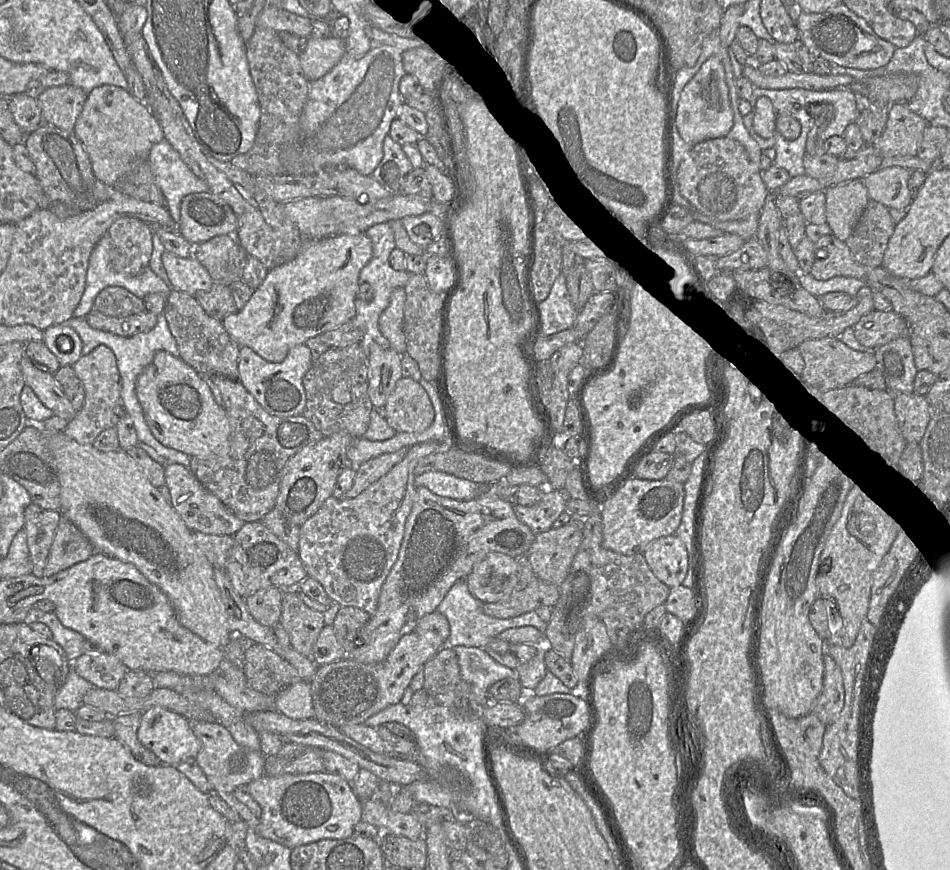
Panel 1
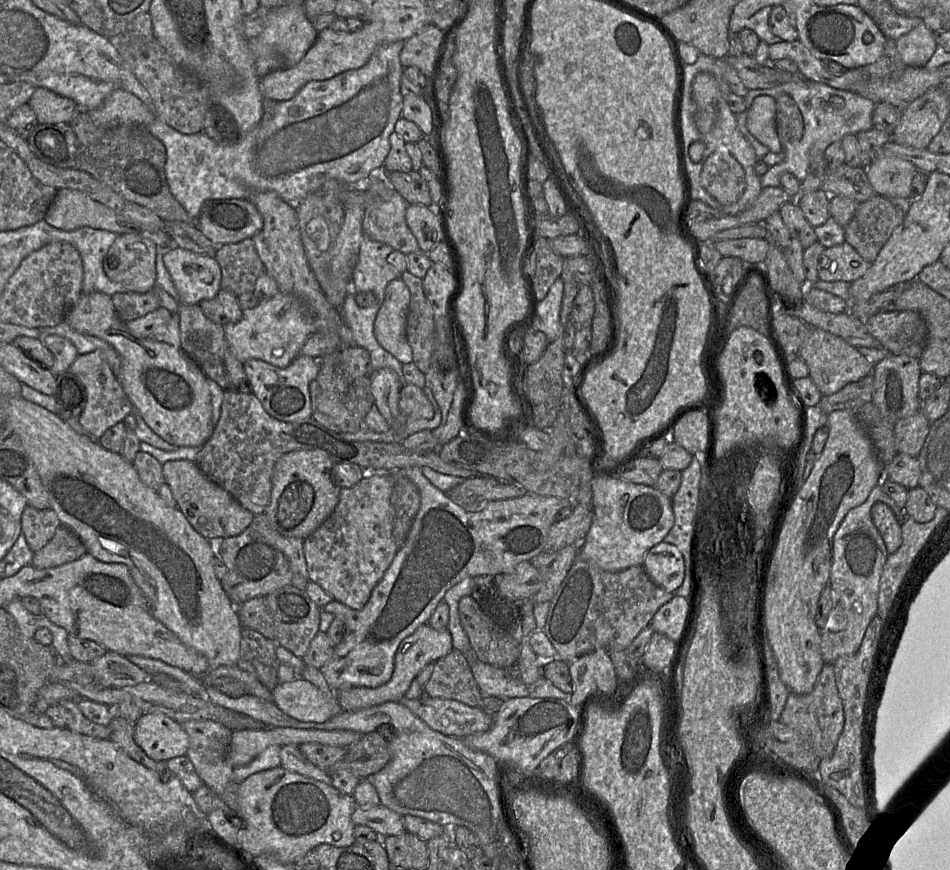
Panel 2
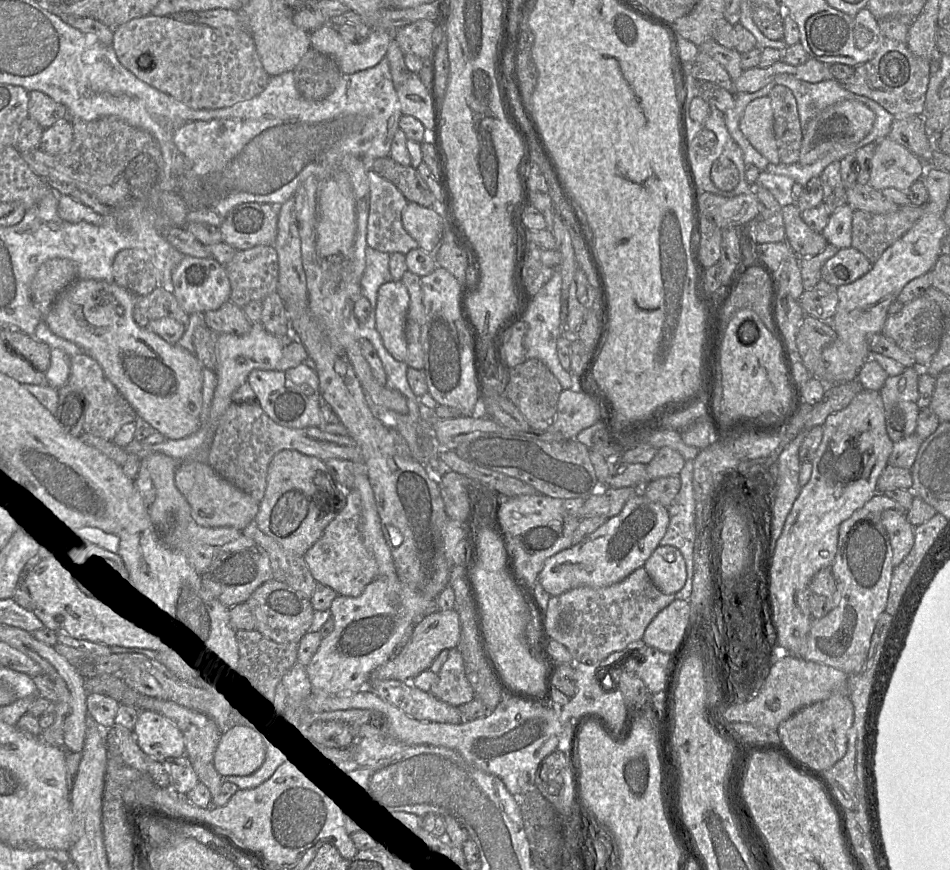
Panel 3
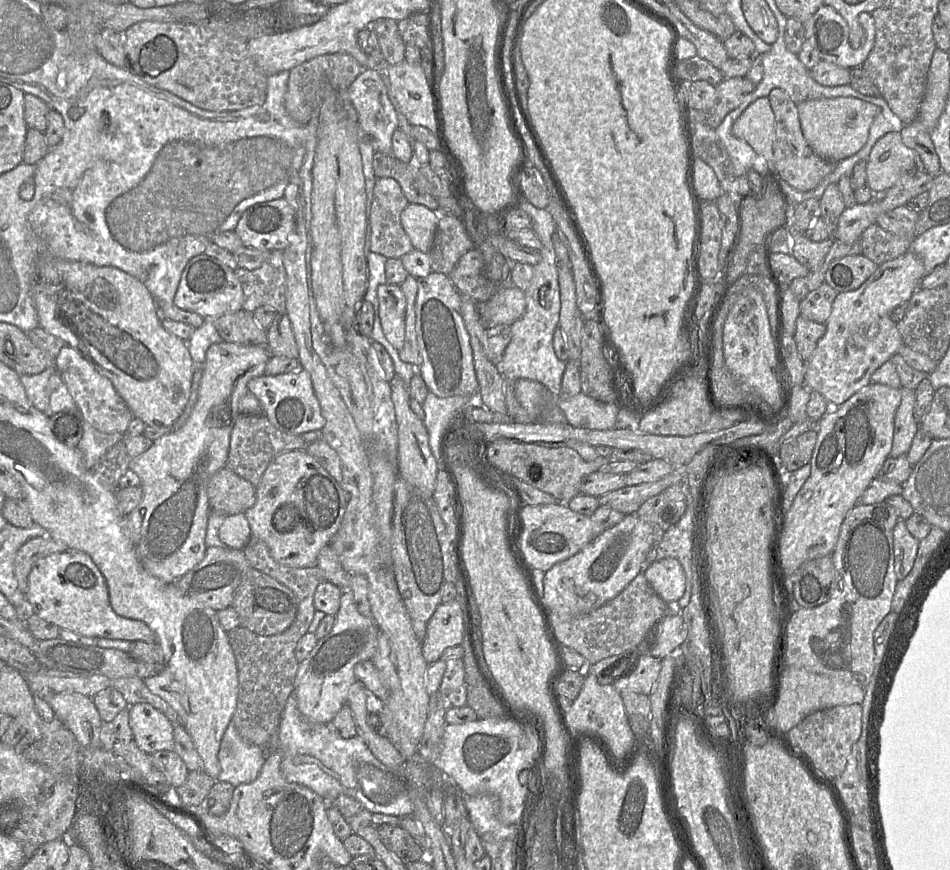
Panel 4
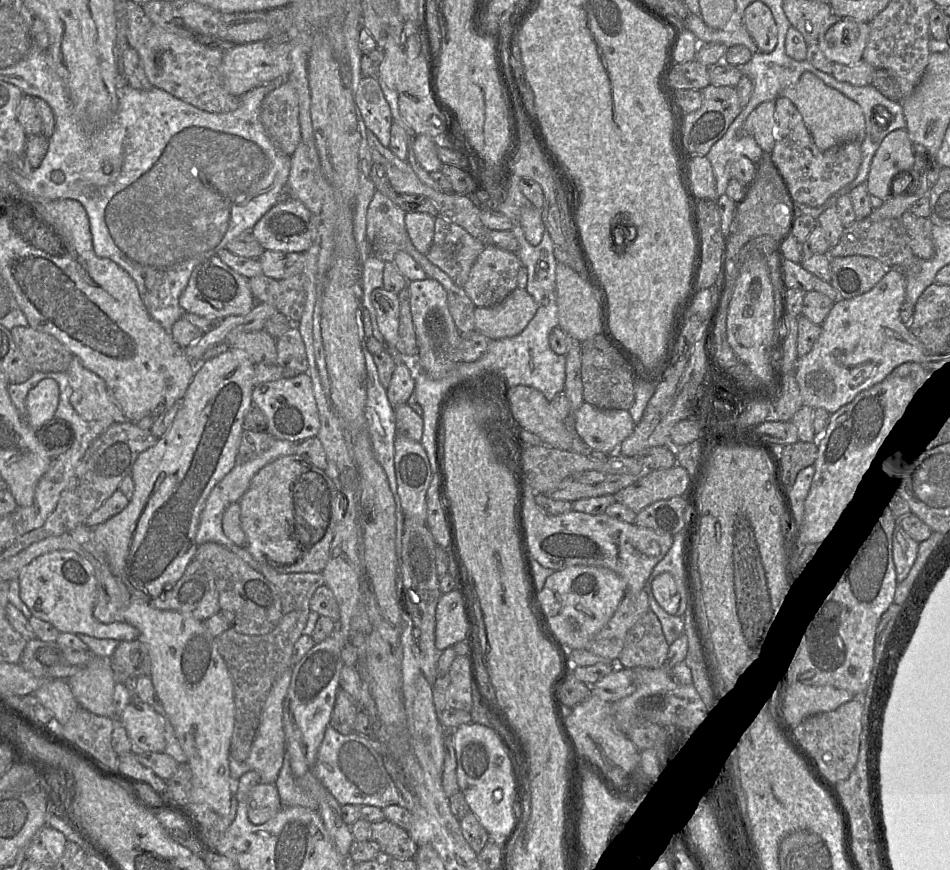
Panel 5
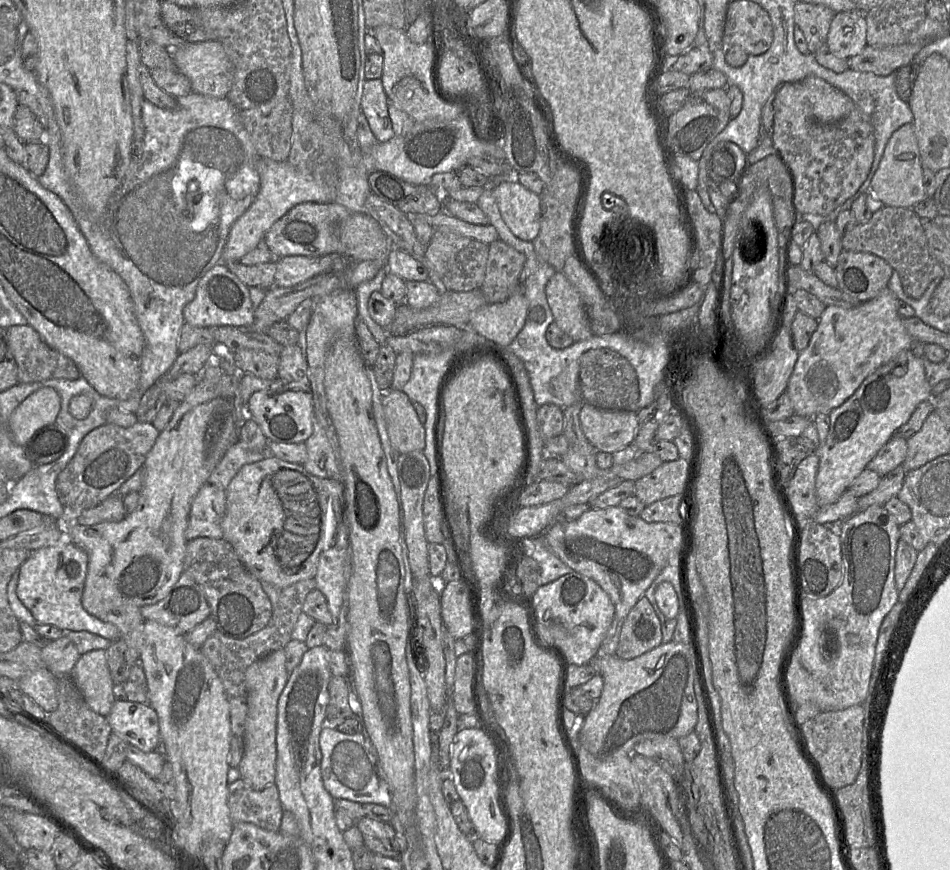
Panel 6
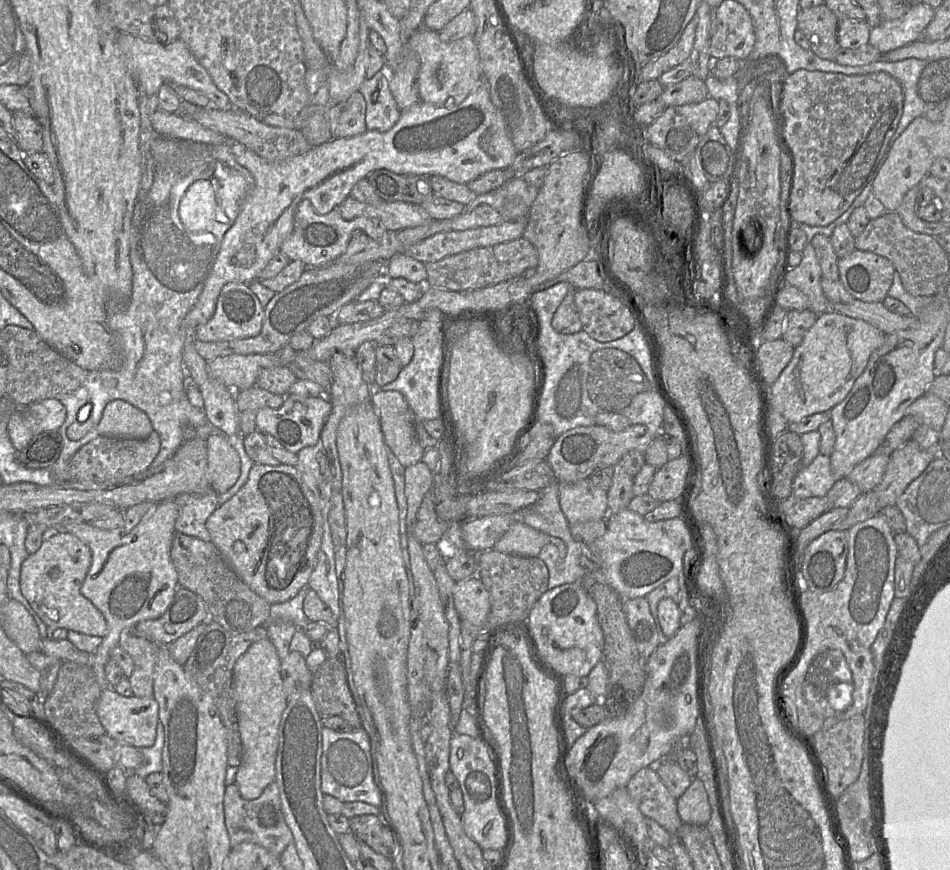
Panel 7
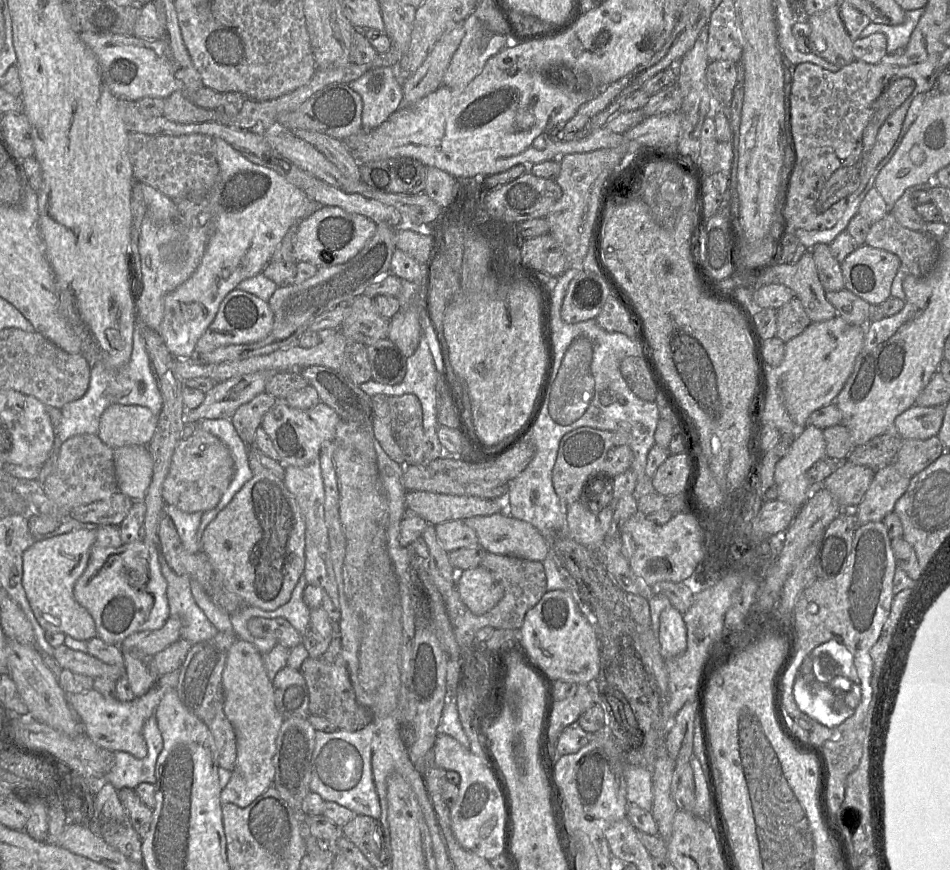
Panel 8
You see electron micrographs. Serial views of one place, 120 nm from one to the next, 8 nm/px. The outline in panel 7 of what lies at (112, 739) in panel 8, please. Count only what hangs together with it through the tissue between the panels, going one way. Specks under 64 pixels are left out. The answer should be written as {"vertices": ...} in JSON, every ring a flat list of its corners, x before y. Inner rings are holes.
{"vertices":[[112,688,101,689,96,704,97,716,106,731,106,735,136,748,152,747,156,739,156,727,159,721,158,703,151,697,123,697]]}

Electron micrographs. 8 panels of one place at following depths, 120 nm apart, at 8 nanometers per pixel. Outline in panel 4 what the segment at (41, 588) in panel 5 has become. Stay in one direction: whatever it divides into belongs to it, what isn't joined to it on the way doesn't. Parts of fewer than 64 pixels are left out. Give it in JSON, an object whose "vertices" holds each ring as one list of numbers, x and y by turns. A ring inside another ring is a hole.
{"vertices":[[64,551,40,558,29,573,25,596,37,616,72,633,86,637,156,643,156,636,147,624,119,616,113,610,105,579,91,557,85,553]]}

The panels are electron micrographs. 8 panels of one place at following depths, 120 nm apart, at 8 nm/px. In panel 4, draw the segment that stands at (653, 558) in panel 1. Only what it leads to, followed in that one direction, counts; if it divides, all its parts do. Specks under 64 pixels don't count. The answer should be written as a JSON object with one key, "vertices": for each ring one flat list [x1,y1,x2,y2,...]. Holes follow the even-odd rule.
{"vertices":[[672,557,653,561,644,572,648,583,666,603,677,603,683,596,686,578,680,562]]}

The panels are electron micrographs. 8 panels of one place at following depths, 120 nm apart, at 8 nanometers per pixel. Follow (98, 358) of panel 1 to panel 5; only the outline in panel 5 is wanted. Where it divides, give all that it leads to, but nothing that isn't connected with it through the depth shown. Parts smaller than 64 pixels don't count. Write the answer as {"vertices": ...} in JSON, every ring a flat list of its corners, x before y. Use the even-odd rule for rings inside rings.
{"vertices":[[74,356,66,374,71,388,70,403,85,420,127,421,118,405,111,399,105,381,85,368]]}

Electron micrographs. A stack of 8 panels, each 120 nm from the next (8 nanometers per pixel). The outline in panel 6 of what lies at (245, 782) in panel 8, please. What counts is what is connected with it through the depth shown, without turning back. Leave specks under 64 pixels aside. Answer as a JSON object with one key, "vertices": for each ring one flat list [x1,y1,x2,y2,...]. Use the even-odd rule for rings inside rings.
{"vertices":[[283,648,254,661,245,672,248,712,244,731,244,753,238,772,240,778,255,790,275,784,278,700,290,675,285,664]]}

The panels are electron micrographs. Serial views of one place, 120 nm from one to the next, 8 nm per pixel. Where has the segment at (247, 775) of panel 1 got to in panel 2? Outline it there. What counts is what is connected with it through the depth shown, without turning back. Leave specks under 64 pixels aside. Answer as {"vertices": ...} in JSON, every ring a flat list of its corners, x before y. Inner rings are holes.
{"vertices":[[189,720,181,725,189,736,185,756,191,760,203,783,222,796,232,781,234,770,227,758,233,731,211,720]]}

